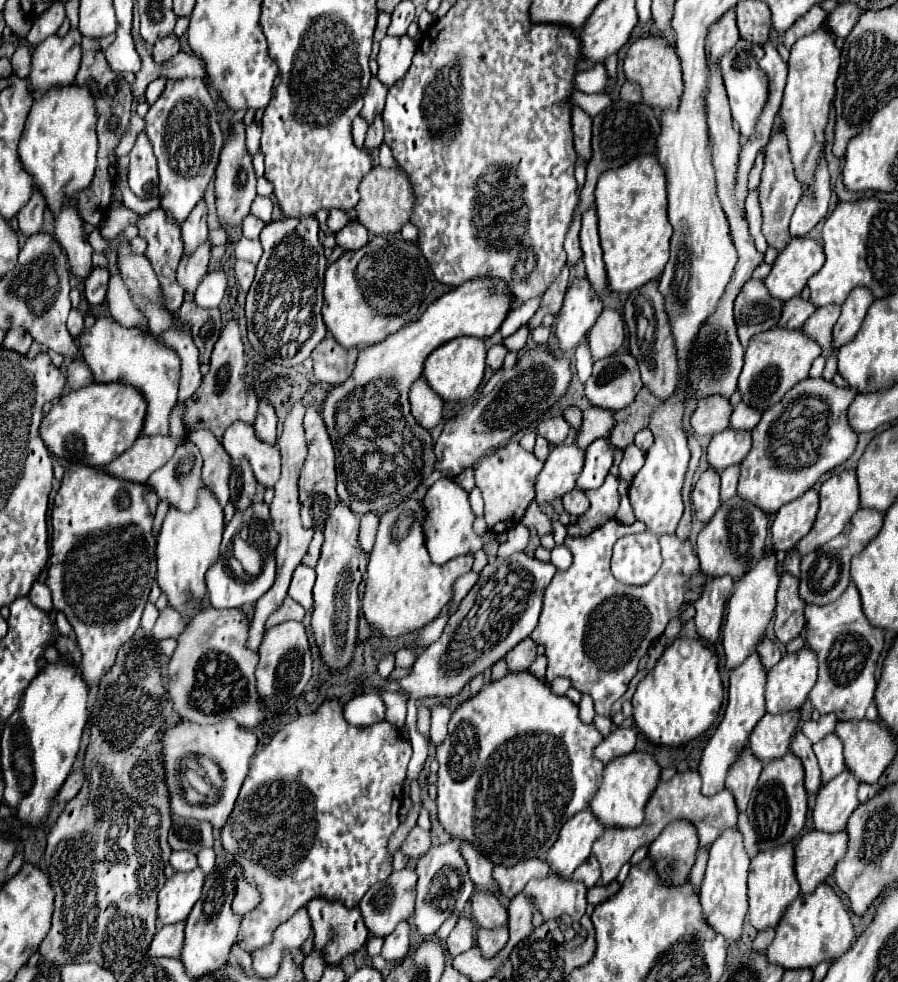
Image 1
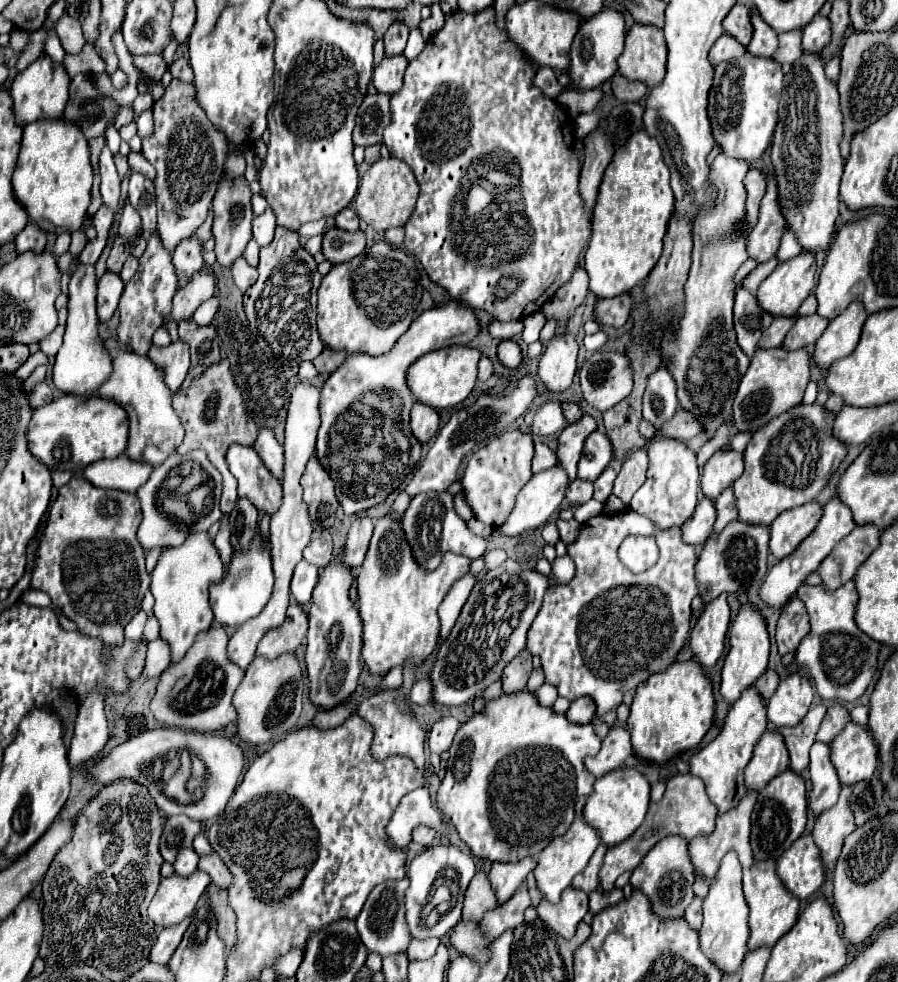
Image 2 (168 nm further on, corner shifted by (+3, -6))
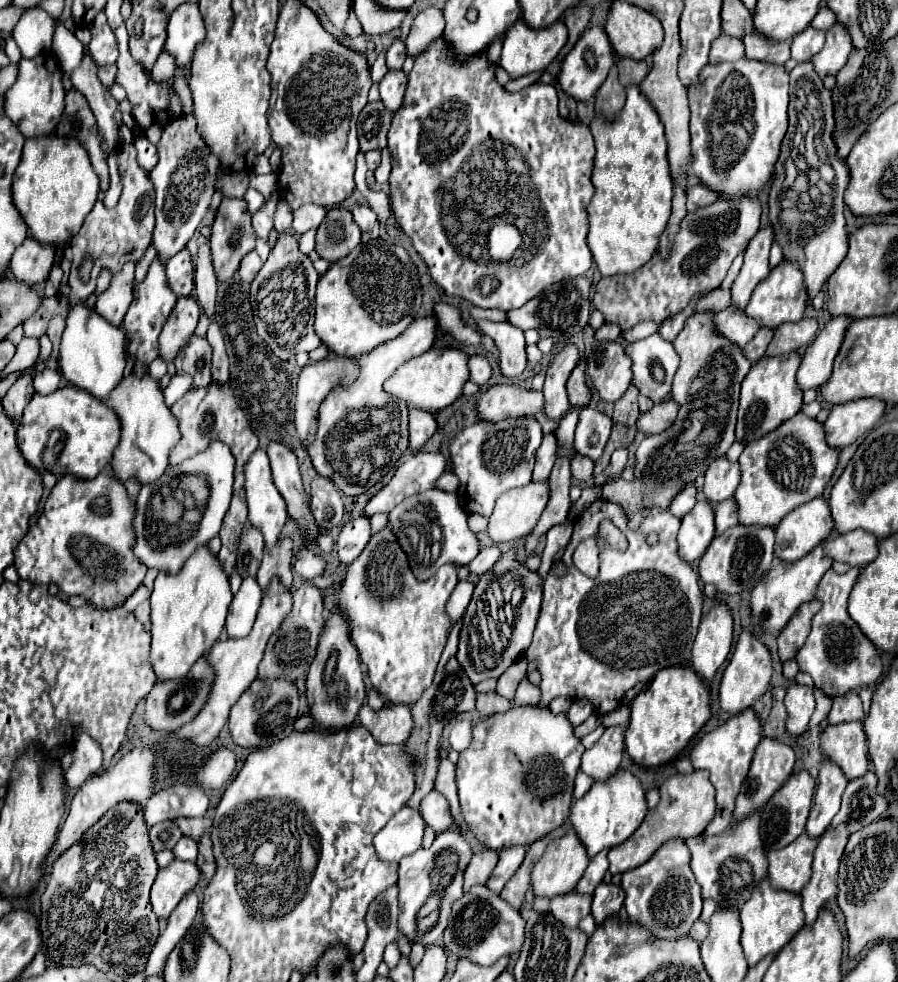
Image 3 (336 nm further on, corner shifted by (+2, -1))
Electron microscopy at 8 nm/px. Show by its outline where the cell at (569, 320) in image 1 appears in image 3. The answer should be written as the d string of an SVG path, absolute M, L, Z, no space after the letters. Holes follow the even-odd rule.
M567 343L555 355L553 363L549 365L549 369L545 373L545 385L543 385L545 413L553 421L559 421L567 413L567 409L569 409L565 383L567 383L571 371L577 367L577 363L579 363L577 345L575 343Z

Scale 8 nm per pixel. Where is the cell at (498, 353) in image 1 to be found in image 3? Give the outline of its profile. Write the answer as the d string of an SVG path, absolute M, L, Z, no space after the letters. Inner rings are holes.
M473 355L469 359L469 371L471 371L471 381L477 385L485 385L491 377L491 365L485 355Z

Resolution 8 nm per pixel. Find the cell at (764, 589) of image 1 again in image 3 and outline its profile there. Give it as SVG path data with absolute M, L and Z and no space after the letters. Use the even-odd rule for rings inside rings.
M743 627L739 641L735 645L735 653L733 653L733 657L729 659L729 665L723 671L721 689L719 689L721 709L731 713L731 715L737 715L743 709L749 709L753 705L753 701L767 691L771 673L773 673L773 667L771 667L769 649L747 627Z

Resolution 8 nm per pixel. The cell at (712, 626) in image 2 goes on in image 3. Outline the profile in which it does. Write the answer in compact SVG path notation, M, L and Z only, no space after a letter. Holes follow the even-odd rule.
M727 603L715 605L703 619L693 641L691 665L703 681L711 681L725 663L733 641L733 617Z

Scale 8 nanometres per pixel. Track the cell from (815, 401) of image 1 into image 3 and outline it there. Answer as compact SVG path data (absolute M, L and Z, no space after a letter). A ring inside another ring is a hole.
M803 413L793 415L781 427L763 435L761 439L747 443L745 451L739 457L741 483L735 491L735 501L739 503L739 521L743 525L775 527L791 509L795 509L797 505L807 503L823 493L825 485L829 483L829 479L837 467L837 457L839 457L839 451L831 449L825 441L823 423L819 423L817 419L811 419Z

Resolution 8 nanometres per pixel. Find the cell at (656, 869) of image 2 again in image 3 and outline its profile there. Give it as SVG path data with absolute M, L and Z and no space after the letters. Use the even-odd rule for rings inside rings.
M669 839L655 851L647 863L623 873L621 887L625 891L625 911L631 921L645 925L659 939L675 939L687 935L693 921L701 915L699 883L689 867L689 851L685 841Z

